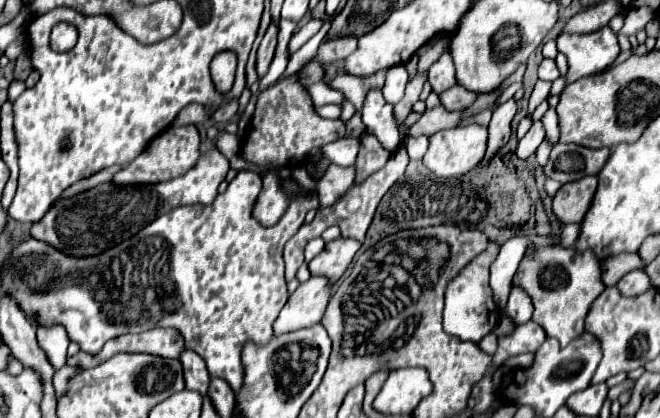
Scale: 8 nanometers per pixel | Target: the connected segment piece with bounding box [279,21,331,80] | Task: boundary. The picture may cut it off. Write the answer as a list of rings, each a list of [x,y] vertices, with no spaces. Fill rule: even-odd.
[[[326,21],[321,27],[319,32],[313,36],[307,43],[305,43],[297,52],[292,54],[289,58],[289,63],[283,76],[279,80],[288,77],[298,71],[300,71],[304,66],[306,66],[313,58],[316,56],[318,47],[321,40],[325,37],[331,26],[330,21]]]

